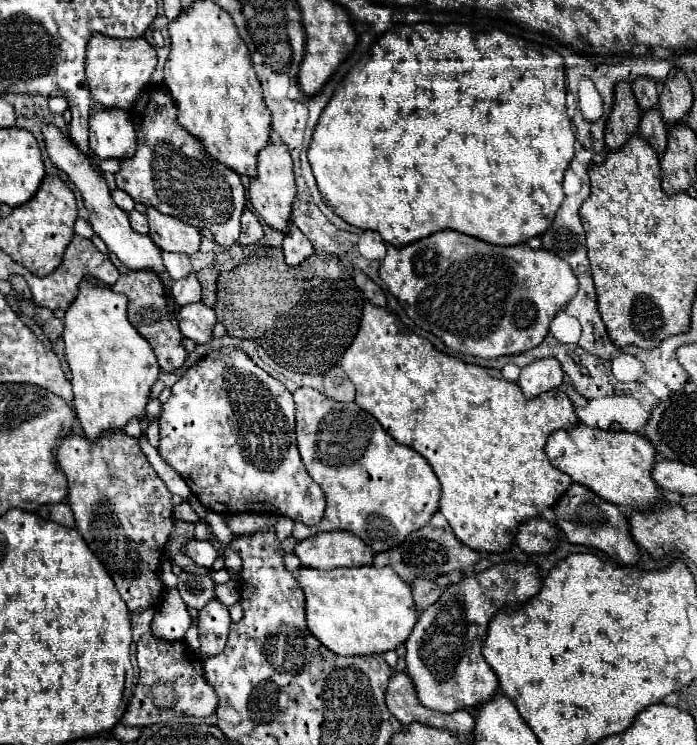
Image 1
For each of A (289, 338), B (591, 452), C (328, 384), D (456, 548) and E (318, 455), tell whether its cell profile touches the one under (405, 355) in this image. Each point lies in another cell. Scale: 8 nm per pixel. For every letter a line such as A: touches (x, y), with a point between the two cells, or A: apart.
A: touches (355, 333)
B: touches (547, 455)
C: touches (349, 380)
D: touches (455, 534)
E: touches (407, 446)

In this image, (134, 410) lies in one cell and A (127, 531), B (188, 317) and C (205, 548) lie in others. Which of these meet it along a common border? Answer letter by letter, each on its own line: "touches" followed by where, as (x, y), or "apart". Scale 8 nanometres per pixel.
A: touches (101, 434)
B: apart
C: apart

